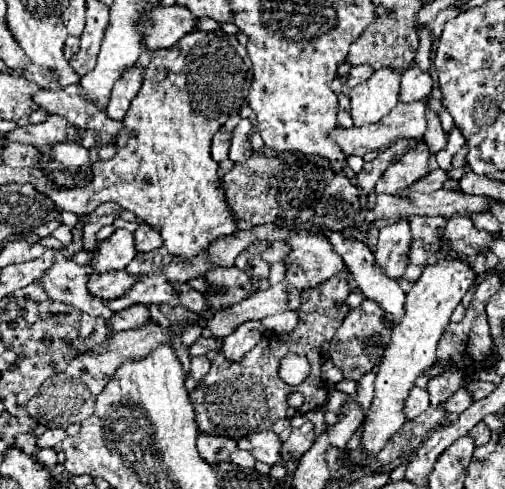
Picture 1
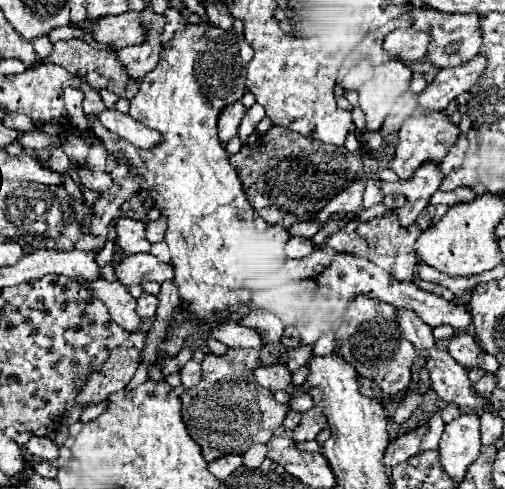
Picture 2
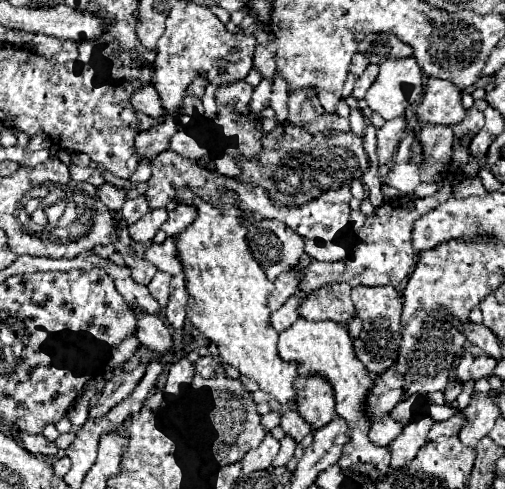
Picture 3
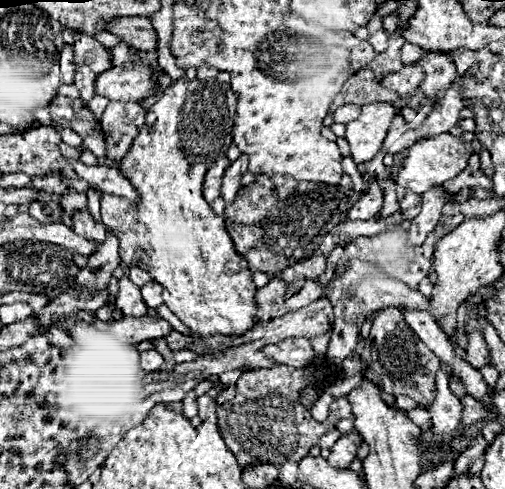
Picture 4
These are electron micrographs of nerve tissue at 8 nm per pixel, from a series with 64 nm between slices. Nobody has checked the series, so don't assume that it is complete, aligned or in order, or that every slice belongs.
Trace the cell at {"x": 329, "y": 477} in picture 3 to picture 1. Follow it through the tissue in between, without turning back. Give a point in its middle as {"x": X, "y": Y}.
{"x": 266, "y": 446}

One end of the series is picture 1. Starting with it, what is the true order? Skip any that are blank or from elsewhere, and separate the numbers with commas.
1, 4, 2, 3

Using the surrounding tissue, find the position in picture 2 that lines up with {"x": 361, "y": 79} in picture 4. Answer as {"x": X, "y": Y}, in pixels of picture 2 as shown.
{"x": 374, "y": 39}

